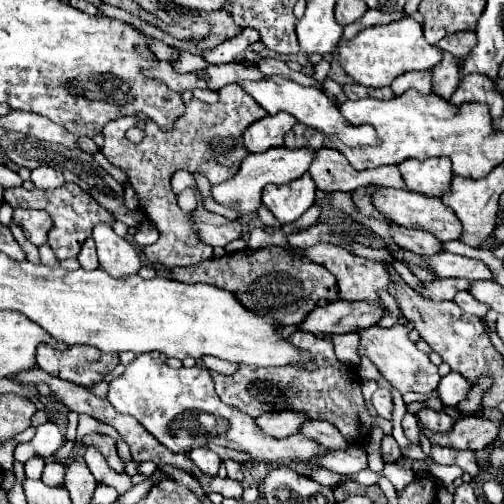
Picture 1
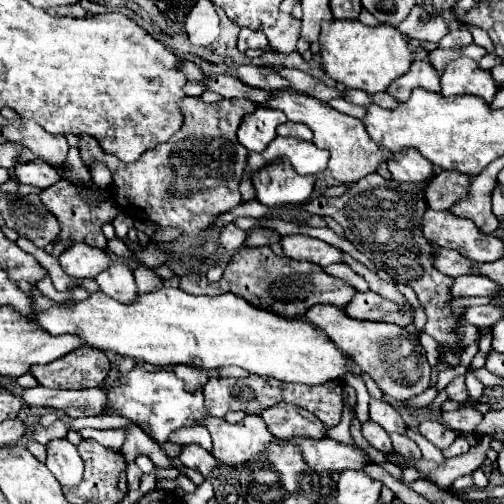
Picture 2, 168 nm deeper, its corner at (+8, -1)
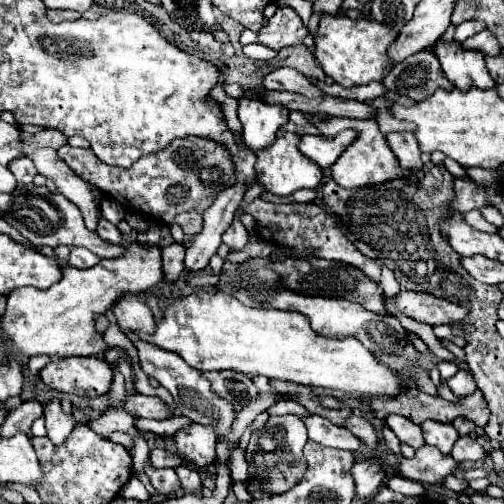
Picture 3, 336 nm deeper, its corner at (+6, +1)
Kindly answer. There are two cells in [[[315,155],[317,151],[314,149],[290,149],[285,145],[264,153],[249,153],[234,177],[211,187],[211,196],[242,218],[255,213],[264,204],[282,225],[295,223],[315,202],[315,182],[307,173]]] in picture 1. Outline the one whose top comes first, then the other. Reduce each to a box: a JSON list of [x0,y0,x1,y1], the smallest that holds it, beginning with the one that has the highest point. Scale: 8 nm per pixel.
[[211,145,317,218],[261,173,315,223]]

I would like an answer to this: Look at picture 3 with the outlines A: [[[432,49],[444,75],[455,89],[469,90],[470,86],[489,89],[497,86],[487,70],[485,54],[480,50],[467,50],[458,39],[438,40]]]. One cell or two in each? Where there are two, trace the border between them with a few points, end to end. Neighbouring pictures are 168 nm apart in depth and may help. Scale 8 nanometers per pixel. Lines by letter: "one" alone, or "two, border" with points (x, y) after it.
A: one

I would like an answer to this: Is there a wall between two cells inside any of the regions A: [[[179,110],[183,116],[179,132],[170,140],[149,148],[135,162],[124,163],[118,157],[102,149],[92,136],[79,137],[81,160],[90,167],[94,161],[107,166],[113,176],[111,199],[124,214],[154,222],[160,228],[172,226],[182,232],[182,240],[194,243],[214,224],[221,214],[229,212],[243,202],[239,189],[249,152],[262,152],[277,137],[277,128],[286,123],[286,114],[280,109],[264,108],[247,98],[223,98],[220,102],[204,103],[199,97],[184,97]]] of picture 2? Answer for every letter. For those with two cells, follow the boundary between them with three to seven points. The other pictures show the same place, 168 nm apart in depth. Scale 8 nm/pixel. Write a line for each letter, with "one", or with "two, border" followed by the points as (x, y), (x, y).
A: two, border (257, 105), (253, 111), (249, 112), (241, 120), (236, 131), (237, 140), (249, 151)

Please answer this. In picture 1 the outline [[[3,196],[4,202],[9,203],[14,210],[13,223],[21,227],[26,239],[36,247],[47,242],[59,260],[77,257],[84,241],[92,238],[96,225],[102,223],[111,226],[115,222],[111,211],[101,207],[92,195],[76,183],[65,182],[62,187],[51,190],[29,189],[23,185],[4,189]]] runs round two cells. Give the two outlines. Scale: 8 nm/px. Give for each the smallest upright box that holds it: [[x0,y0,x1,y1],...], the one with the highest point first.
[[3,182,115,260],[13,207,53,247]]

